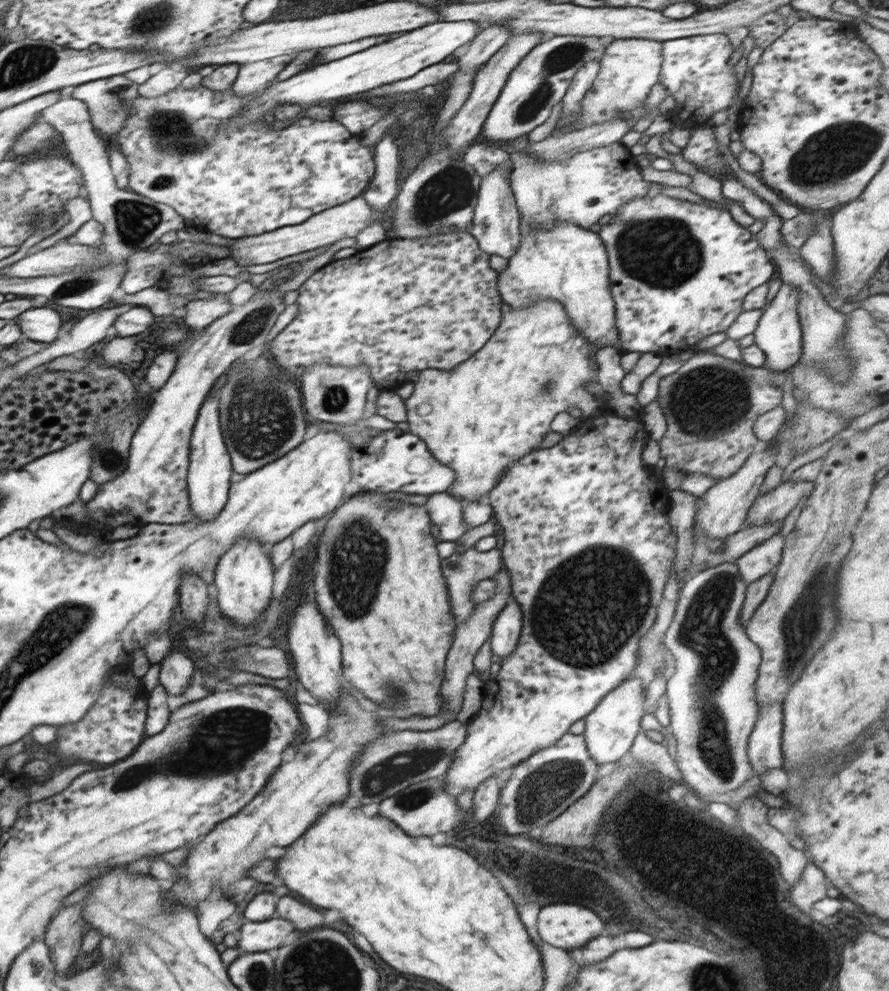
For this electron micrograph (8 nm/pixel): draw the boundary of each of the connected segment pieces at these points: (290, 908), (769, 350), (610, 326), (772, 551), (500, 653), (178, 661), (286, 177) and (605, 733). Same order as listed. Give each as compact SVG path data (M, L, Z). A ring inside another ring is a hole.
M284 896L282 900L277 901L277 912L276 916L290 920L296 930L302 930L302 932L326 924L320 908L314 908L306 902L300 902L292 896Z
M782 283L782 287L776 294L776 298L770 302L770 305L764 308L763 315L760 317L758 326L753 332L754 342L766 354L766 363L764 368L782 372L793 368L802 358L802 341L804 334L802 332L801 322L798 314L798 290L792 288L791 284Z
M561 222L552 229L530 229L520 224L518 251L508 259L506 271L498 279L498 292L503 302L514 309L530 307L540 299L558 301L564 305L569 322L590 344L597 348L614 347L619 342L619 330L615 326L615 304L610 292L610 268L608 254L598 233L578 227L571 222Z
M774 534L752 547L746 554L740 555L734 563L741 579L748 585L773 572L781 561L784 545L785 538Z
M514 601L506 605L493 623L490 639L491 649L495 659L502 660L518 644L523 627L523 614L520 605Z
M173 649L160 663L159 684L174 696L180 696L191 686L195 676L195 663L191 657Z
M201 84L186 90L177 86L174 90L165 92L158 98L144 98L135 96L131 98L131 110L125 127L110 141L110 145L119 148L130 164L131 173L127 190L136 195L161 202L171 206L180 216L194 222L196 226L202 226L204 232L212 232L218 236L229 239L240 239L244 237L258 236L265 232L272 232L286 226L302 224L308 218L328 210L329 208L344 204L353 198L358 197L367 188L370 180L375 175L375 160L373 151L360 143L360 137L352 134L341 122L331 118L328 121L312 120L312 118L300 118L292 126L284 130L272 130L264 120L257 120L250 124L237 124L235 118L244 108L244 105L252 99L251 96L236 96L231 89L222 91L210 90Z
M630 676L620 686L611 690L594 708L588 717L584 718L585 729L584 739L589 755L598 765L608 764L622 760L629 755L629 750L638 736L642 732L640 727L641 719L646 714L646 697L641 694L643 691L642 680Z

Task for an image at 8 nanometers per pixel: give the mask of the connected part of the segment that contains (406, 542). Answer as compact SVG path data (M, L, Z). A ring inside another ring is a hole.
M375 491L356 493L343 499L337 509L321 523L320 526L324 528L324 531L316 544L316 558L312 567L313 575L311 577L315 584L315 599L318 608L341 642L342 676L360 692L364 692L363 695L367 699L374 700L376 704L380 704L384 708L394 708L394 712L398 712L402 718L404 716L422 716L422 714L425 717L432 717L440 714L442 708L444 708L441 686L445 677L446 654L448 654L452 644L455 622L451 613L447 586L442 576L441 559L437 549L438 541L430 533L431 523L431 516L425 506L416 506L400 500L390 500L390 498L379 495ZM390 686L400 686L402 692L404 692L404 702L398 704L398 708L390 698Z

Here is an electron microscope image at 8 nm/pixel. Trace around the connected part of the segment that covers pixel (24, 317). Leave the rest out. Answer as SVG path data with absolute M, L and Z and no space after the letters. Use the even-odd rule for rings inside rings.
M52 305L30 308L25 313L19 314L15 321L20 327L23 338L35 342L50 343L57 339L58 331L65 329L65 322L56 307Z

